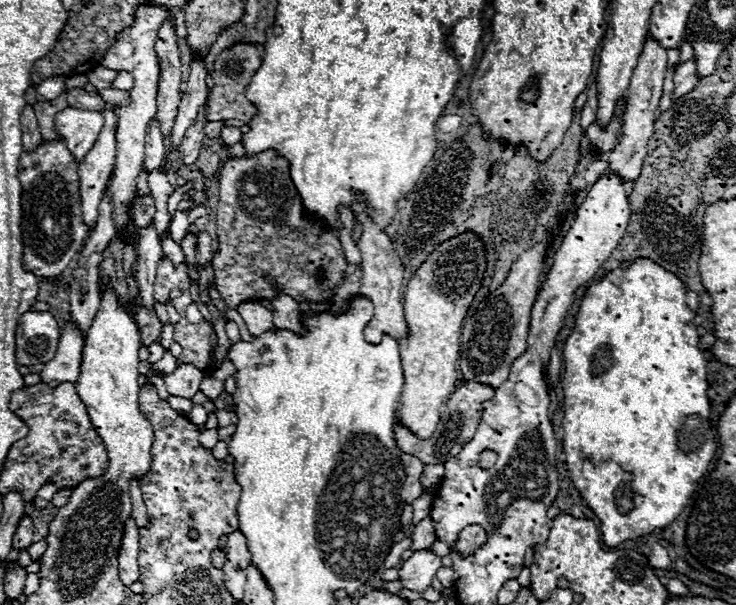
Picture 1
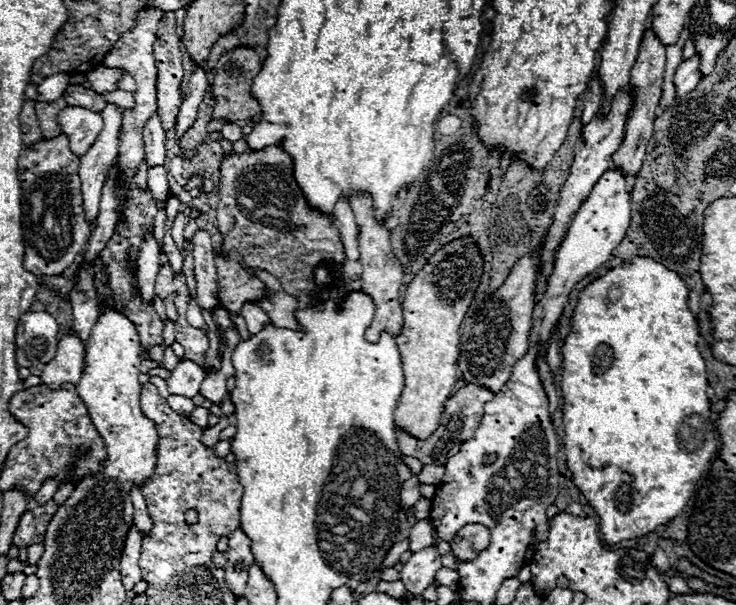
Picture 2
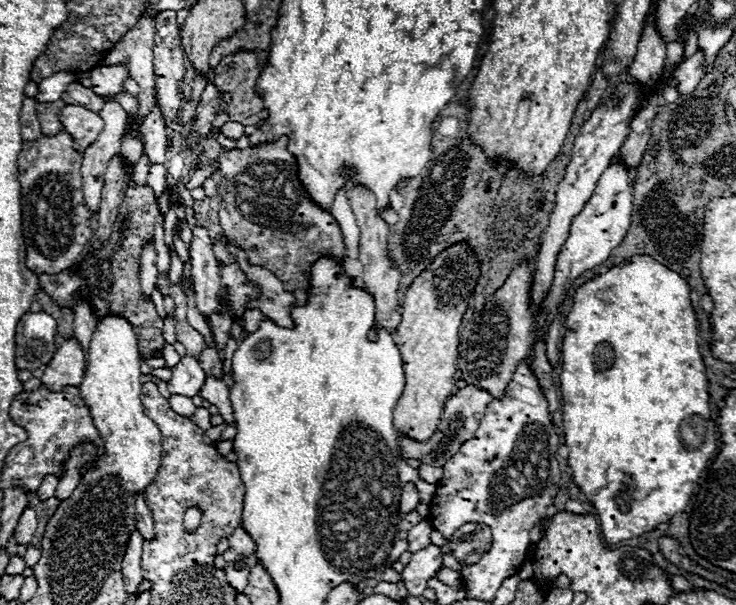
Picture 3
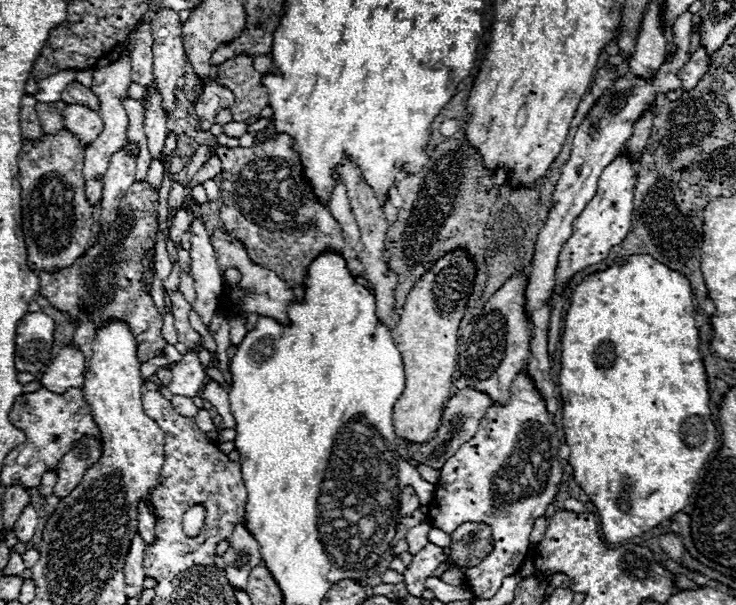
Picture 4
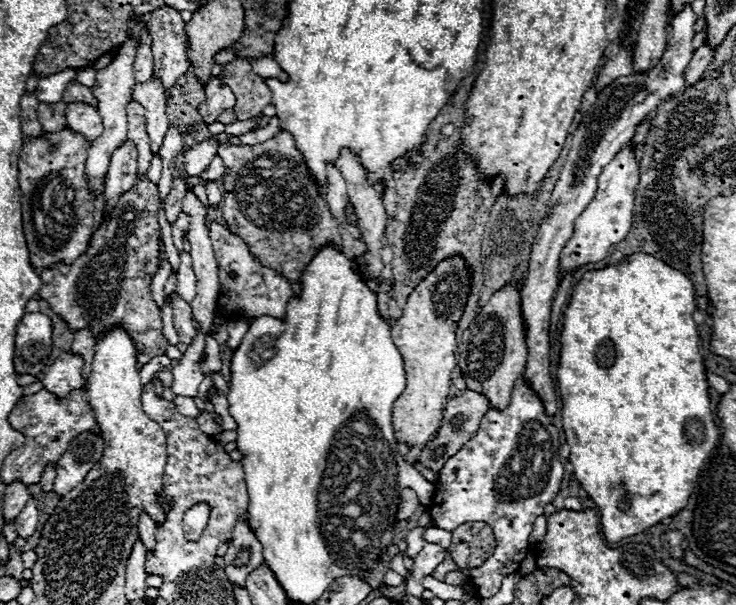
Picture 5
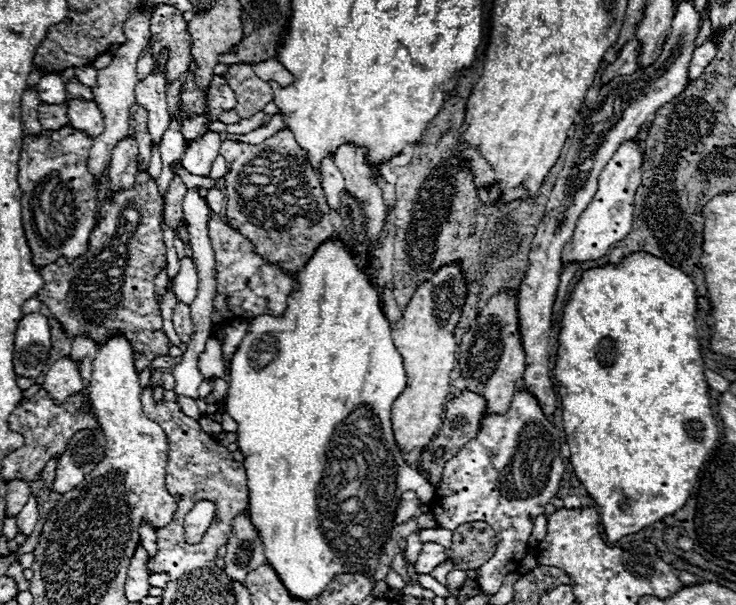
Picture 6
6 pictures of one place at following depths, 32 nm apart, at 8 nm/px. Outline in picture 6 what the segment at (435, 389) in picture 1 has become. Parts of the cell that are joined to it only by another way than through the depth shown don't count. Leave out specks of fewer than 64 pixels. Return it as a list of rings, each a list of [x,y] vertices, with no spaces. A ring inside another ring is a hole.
[[[454,264],[444,266],[414,292],[402,320],[392,328],[392,340],[404,358],[408,376],[406,390],[394,400],[392,406],[394,436],[404,454],[410,454],[412,450],[424,450],[438,434],[444,402],[450,390],[450,372],[456,362],[454,328],[460,318],[464,298],[466,286],[460,268]]]

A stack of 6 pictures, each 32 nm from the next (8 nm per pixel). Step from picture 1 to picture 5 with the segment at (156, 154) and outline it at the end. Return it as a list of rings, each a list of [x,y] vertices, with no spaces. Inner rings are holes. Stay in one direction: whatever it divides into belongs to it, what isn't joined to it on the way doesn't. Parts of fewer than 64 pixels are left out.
[[[152,76],[150,82],[134,86],[134,100],[146,110],[146,132],[150,136],[152,152],[158,152],[168,130],[168,112],[166,112],[166,92],[162,80]]]

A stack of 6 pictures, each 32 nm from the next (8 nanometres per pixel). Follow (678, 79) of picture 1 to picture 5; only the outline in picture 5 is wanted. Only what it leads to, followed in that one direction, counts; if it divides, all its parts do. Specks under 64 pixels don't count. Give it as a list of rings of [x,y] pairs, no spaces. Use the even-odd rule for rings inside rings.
[[[702,44],[700,48],[694,50],[694,56],[686,68],[686,86],[692,86],[694,82],[698,82],[704,74],[704,70],[708,68],[708,64],[714,58],[714,48],[710,44]]]

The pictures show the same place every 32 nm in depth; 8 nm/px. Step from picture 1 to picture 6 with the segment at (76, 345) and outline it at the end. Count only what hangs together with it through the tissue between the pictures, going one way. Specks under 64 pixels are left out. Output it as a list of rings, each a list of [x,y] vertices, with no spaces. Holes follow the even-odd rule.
[[[62,358],[58,360],[50,372],[44,378],[44,390],[54,398],[54,402],[66,402],[70,394],[76,394],[84,388],[80,372],[78,372],[78,362],[72,358]]]

